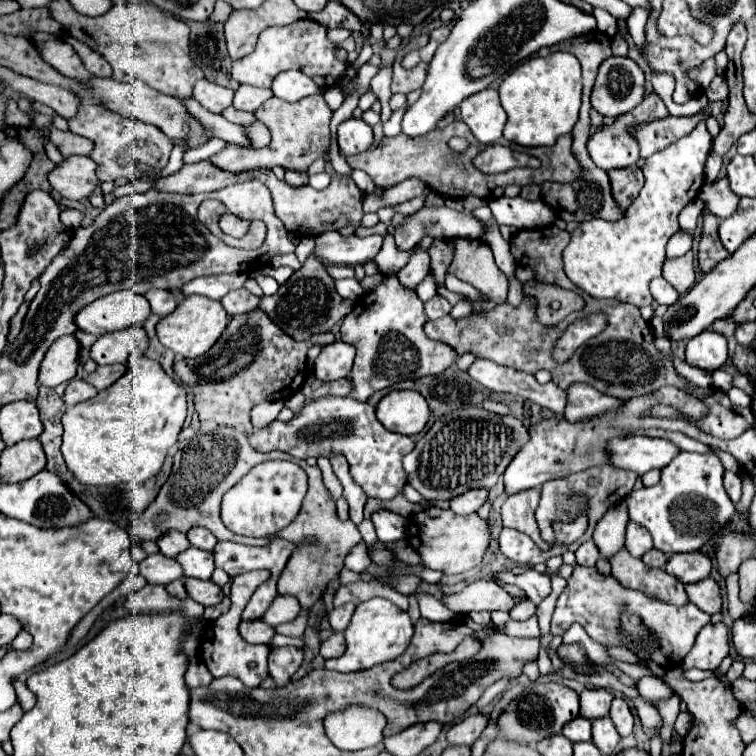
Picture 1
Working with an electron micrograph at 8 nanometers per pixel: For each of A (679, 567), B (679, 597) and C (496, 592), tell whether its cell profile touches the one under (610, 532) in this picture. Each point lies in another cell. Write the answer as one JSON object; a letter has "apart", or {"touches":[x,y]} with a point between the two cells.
{"A":"apart","B":{"touches":[615,552]},"C":"apart"}

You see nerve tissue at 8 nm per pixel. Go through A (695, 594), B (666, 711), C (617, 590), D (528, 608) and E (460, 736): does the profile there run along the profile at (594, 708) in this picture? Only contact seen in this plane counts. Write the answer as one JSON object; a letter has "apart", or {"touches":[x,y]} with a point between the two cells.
{"A":"apart","B":"apart","C":"apart","D":"apart","E":"apart"}

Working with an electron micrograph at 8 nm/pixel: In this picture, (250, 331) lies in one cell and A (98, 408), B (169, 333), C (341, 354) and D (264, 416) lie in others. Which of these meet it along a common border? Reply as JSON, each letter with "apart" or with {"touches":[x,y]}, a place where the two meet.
{"A":{"touches":[183,385]},"B":{"touches":[211,348]},"C":{"touches":[328,343]},"D":{"touches":[261,402]}}

